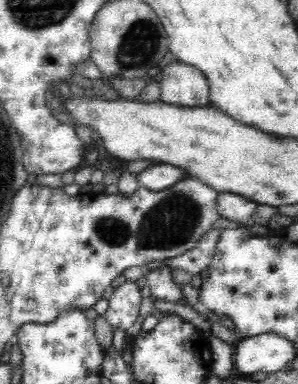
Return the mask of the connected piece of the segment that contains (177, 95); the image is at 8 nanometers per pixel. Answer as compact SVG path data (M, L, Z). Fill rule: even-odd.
M177 60L170 63L161 74L158 100L186 108L206 107L209 84L199 68Z

